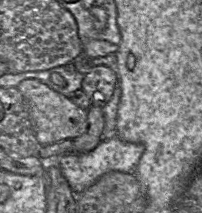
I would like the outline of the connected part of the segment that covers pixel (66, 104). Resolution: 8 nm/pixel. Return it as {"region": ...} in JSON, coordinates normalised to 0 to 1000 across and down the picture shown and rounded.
{"region":[[[124,371],[84,418],[139,488],[144,549],[178,653],[208,685],[248,681],[327,653],[371,653],[431,601],[431,516],[366,488],[327,451],[257,423],[188,371]]]}

